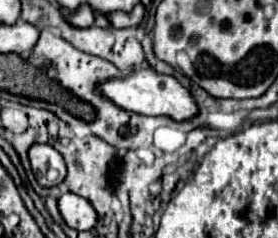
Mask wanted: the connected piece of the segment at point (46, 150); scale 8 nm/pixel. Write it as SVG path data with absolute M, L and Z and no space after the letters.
M33 145L29 149L29 159L35 177L43 187L59 185L67 175L63 155L51 145Z

